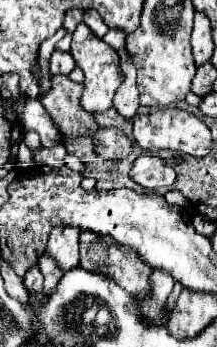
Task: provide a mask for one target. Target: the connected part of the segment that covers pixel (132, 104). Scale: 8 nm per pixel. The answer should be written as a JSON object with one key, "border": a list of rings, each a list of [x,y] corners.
{"border":[[[125,49],[119,51],[119,57],[121,57],[121,69],[125,73],[125,83],[115,93],[113,107],[119,111],[119,115],[131,119],[131,115],[135,115],[139,109],[139,91],[135,85],[135,67],[133,67],[131,57]]]}

